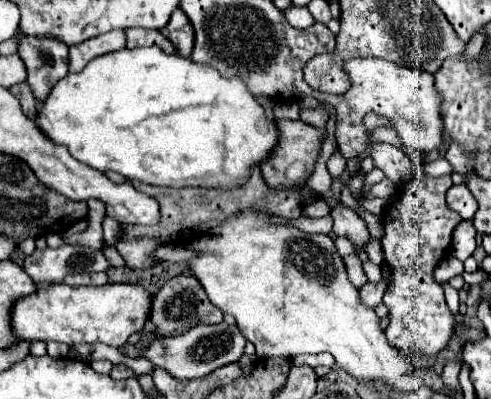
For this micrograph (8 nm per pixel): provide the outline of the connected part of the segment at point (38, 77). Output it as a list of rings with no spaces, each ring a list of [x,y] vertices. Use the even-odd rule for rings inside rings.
[[[16,33],[18,55],[26,65],[26,83],[38,101],[44,101],[52,85],[68,73],[68,45],[54,37],[30,37]]]

